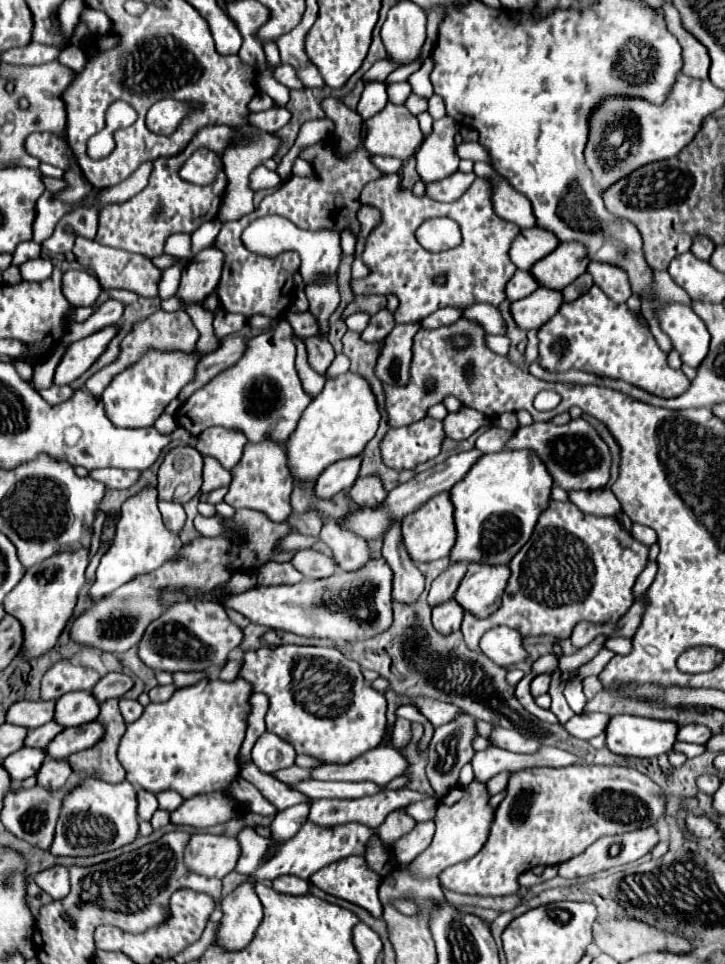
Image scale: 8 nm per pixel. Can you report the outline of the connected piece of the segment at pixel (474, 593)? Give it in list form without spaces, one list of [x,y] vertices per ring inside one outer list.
[[[469,564],[469,570],[455,592],[455,600],[465,612],[471,612],[473,616],[491,616],[491,612],[499,610],[499,600],[507,578],[507,566]]]

